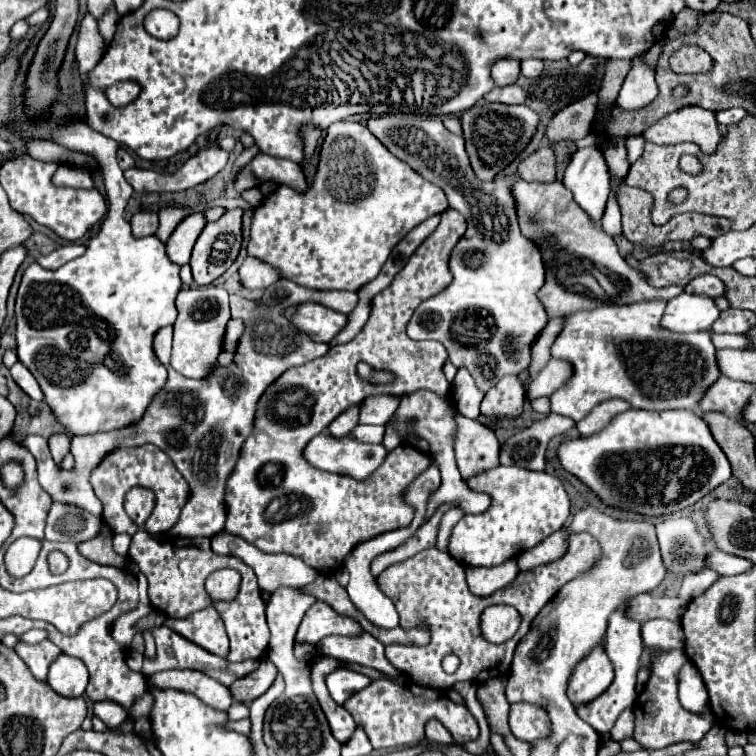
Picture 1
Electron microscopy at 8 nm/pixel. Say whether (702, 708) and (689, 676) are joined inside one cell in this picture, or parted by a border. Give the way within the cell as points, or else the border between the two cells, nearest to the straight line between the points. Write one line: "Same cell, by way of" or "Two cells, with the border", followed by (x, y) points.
Same cell, by way of (693, 693)

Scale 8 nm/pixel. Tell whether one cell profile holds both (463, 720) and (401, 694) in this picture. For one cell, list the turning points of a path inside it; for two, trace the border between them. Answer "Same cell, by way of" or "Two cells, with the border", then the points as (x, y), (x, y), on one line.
Same cell, by way of (452, 719), (442, 713)

